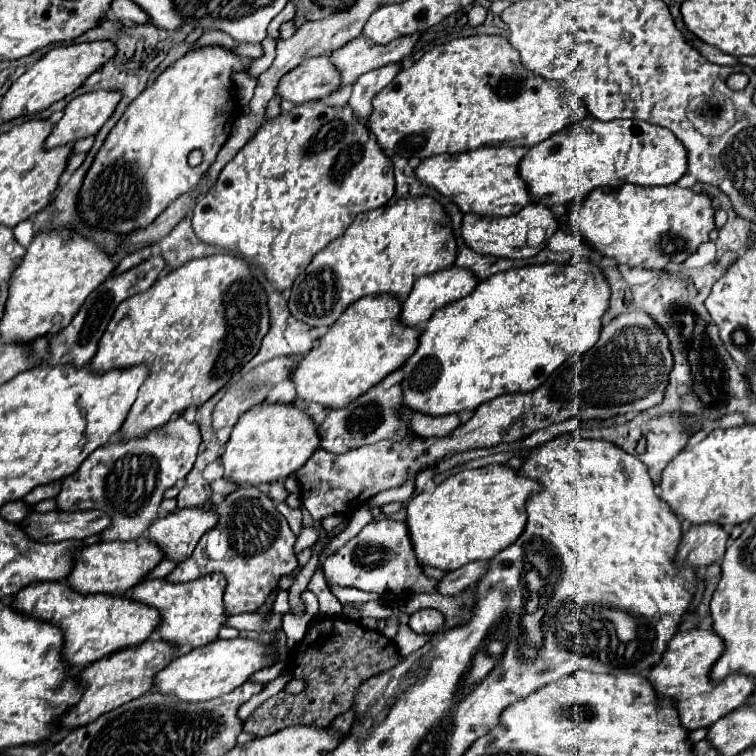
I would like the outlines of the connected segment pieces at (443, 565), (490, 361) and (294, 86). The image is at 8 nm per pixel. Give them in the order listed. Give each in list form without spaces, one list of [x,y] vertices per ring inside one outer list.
[[[494,464],[494,466],[484,466],[478,470],[464,470],[444,480],[442,484],[438,484],[434,492],[416,494],[414,498],[410,498],[406,506],[406,526],[408,526],[408,536],[418,562],[424,566],[440,568],[440,570],[456,570],[474,560],[490,560],[522,534],[526,524],[524,502],[530,494],[538,490],[540,490],[540,484],[536,480],[518,476],[508,466]]]
[[[572,258],[568,264],[534,264],[514,268],[494,274],[482,282],[478,282],[472,272],[458,266],[418,278],[414,282],[414,290],[402,302],[400,312],[402,324],[424,328],[416,352],[402,366],[404,404],[428,416],[446,416],[474,412],[480,404],[490,402],[500,394],[536,390],[566,358],[580,356],[596,344],[600,336],[600,318],[608,308],[608,298],[610,288],[602,270],[580,258]]]
[[[328,56],[304,60],[278,82],[276,94],[294,104],[304,104],[332,94],[340,86],[340,74]]]

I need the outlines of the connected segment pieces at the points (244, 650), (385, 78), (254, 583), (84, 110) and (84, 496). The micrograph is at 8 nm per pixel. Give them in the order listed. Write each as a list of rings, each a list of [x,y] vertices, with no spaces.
[[[234,638],[234,640],[214,640],[204,648],[196,648],[188,654],[178,656],[172,660],[164,670],[154,676],[152,690],[164,692],[164,696],[176,696],[184,702],[204,702],[218,696],[232,692],[236,686],[244,684],[248,676],[268,662],[264,660],[264,652],[268,650],[266,644],[258,644],[256,640],[248,638]]]
[[[388,64],[378,70],[370,70],[354,82],[348,106],[360,116],[368,118],[372,114],[372,98],[390,84],[390,80],[400,72],[400,64]]]
[[[238,488],[220,504],[208,506],[218,514],[218,524],[208,530],[194,554],[180,562],[168,576],[168,582],[188,582],[210,572],[222,572],[228,586],[224,592],[224,608],[228,616],[256,612],[266,596],[278,586],[282,574],[290,574],[298,560],[294,556],[296,534],[290,530],[286,518],[276,510],[274,500],[258,488]]]
[[[96,90],[76,96],[66,108],[60,122],[54,124],[50,136],[44,140],[44,148],[56,148],[74,144],[76,140],[94,136],[104,122],[112,116],[116,104],[120,102],[120,92]]]
[[[182,416],[166,426],[148,432],[138,440],[106,444],[94,450],[82,466],[62,480],[62,490],[56,496],[58,510],[90,510],[98,508],[110,516],[110,526],[98,534],[104,542],[128,542],[140,538],[158,518],[164,492],[172,488],[180,476],[186,476],[200,446],[198,424],[188,424]]]

